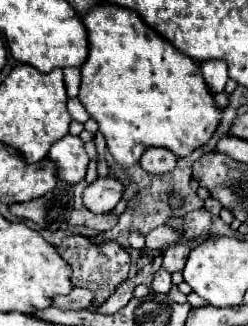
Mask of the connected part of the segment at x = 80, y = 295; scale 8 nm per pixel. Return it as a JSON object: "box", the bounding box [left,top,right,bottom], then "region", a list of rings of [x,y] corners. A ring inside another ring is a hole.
{"box":[52,288,94,310],"region":[[[72,288],[70,294],[56,296],[52,306],[60,308],[60,310],[84,310],[84,308],[90,306],[92,300],[94,300],[94,294],[90,290],[86,290],[86,288]]]}

